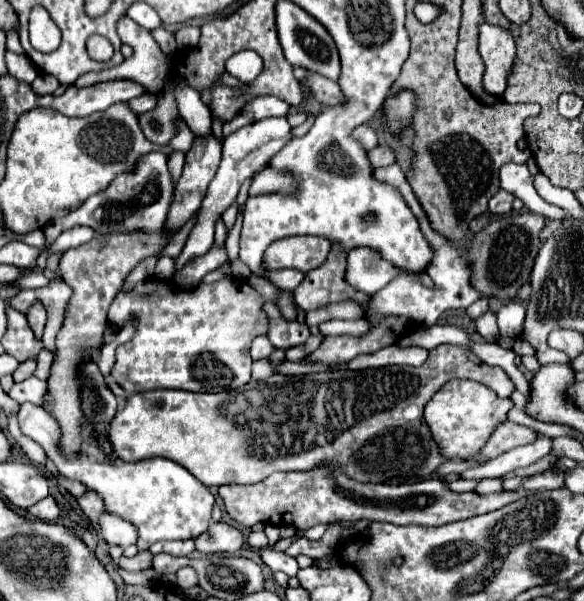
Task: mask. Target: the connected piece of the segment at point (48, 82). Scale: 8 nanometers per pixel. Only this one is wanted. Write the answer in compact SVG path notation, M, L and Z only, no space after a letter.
M40 73L32 83L32 89L36 93L52 93L56 87L60 87L60 81L54 75L48 75L48 73Z

